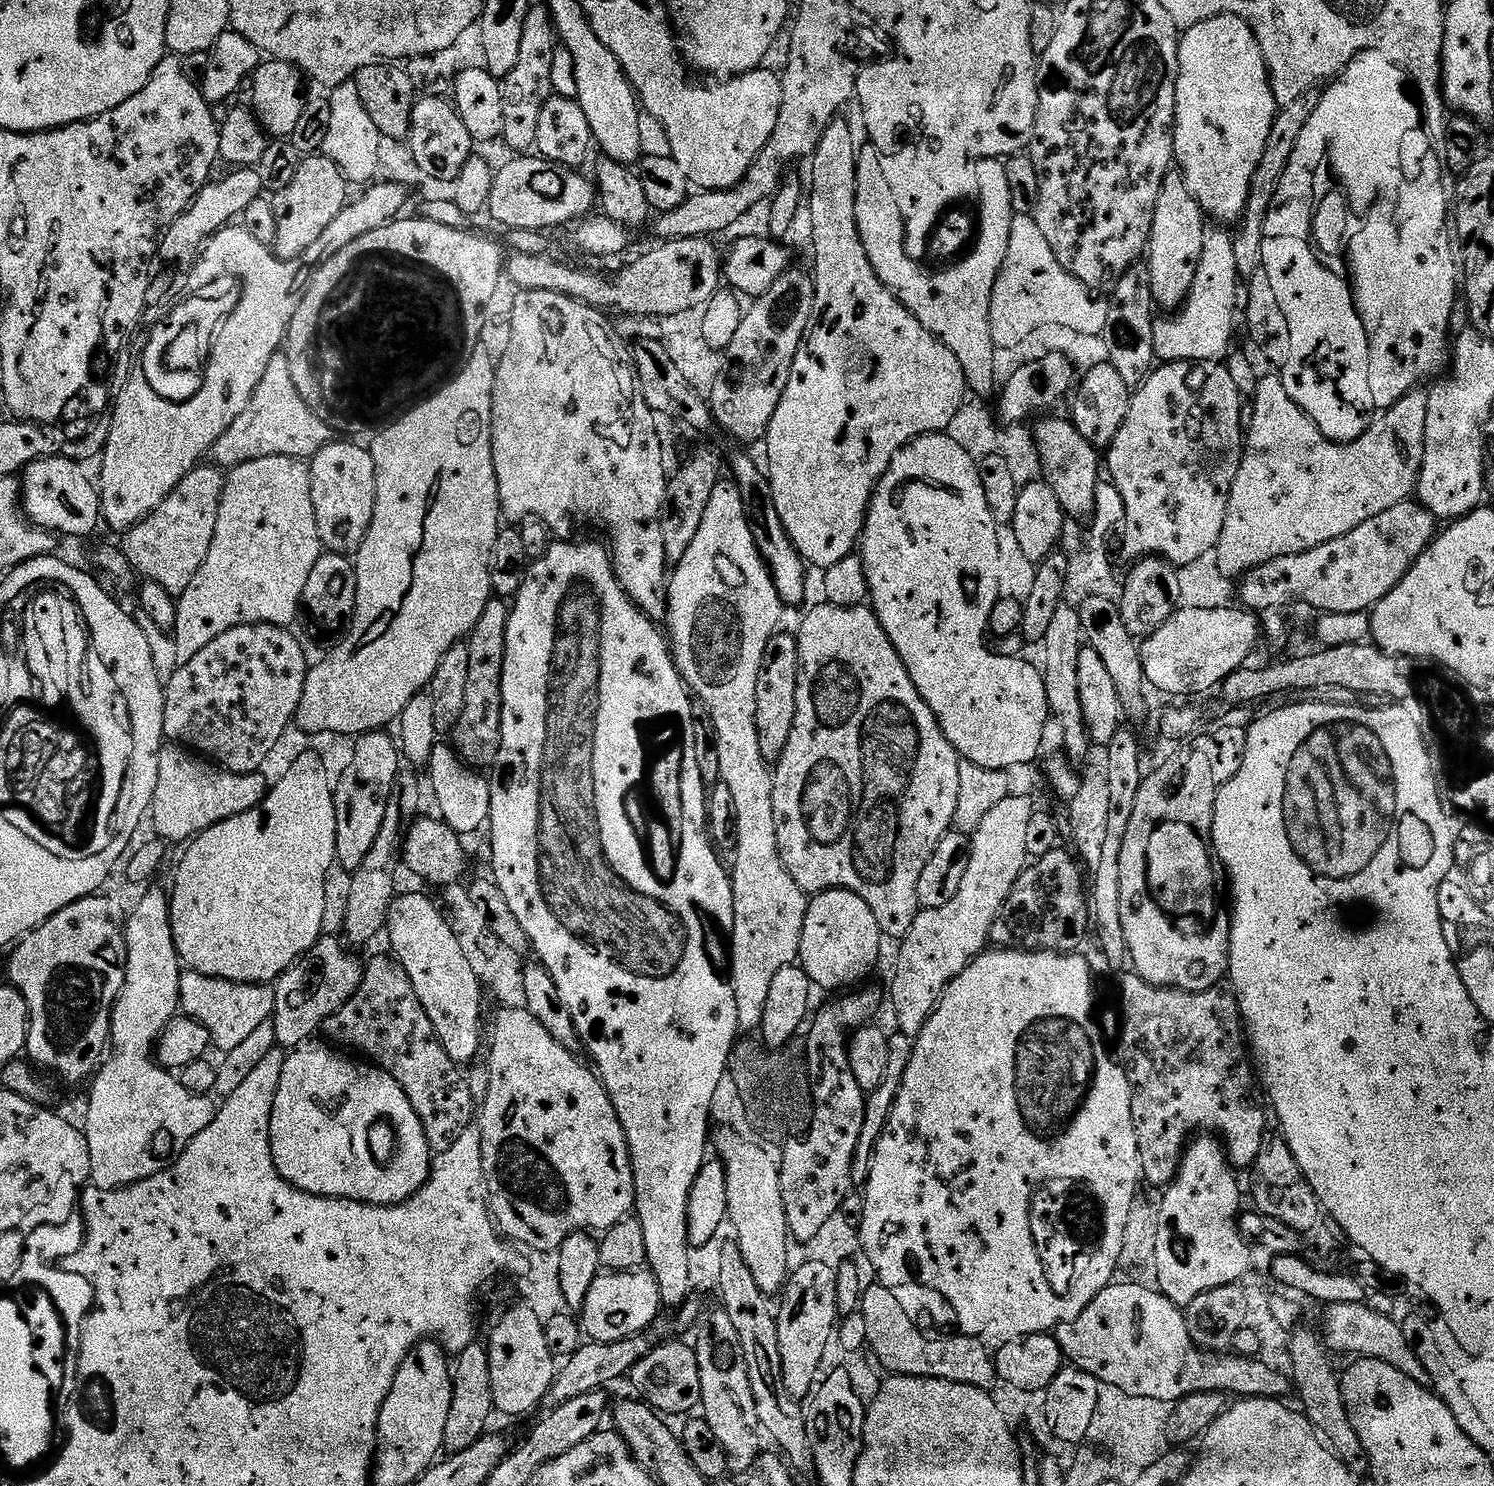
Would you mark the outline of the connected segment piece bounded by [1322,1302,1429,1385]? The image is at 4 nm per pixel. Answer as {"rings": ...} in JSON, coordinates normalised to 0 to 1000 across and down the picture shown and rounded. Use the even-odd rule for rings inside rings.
{"rings":[[[915,877],[910,878],[890,878],[886,886],[886,894],[885,898],[891,909],[900,910],[906,909],[909,913],[914,915],[924,915],[933,922],[938,922],[946,930],[955,932],[956,931],[954,922],[952,917],[946,911],[944,903],[941,903],[941,898],[936,890],[934,891],[929,886],[926,886],[924,883],[920,883],[918,880],[915,880]]]}

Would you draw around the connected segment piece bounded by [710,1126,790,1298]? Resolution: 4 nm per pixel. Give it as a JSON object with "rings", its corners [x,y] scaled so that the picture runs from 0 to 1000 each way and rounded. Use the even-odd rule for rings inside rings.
{"rings":[[[482,758],[479,760],[476,762],[475,767],[486,790],[487,823],[490,824],[493,828],[491,836],[495,840],[497,847],[499,847],[499,852],[502,852],[502,857],[505,857],[507,868],[510,868],[515,873],[521,873],[525,869],[529,858],[529,830],[526,822],[526,812],[523,809],[520,779],[516,778],[513,772],[503,770],[490,759]]]}

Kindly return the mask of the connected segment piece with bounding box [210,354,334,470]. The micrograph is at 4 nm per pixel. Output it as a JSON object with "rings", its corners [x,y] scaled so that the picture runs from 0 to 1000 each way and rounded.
{"rings":[[[190,238],[181,241],[178,246],[178,252],[175,252],[175,257],[173,257],[173,262],[170,262],[169,270],[157,281],[157,284],[146,295],[146,297],[141,305],[141,309],[148,316],[155,316],[165,311],[170,311],[173,308],[183,308],[193,307],[197,310],[208,310],[224,296],[224,291],[218,287],[216,281],[202,271],[202,265],[199,265],[199,260],[197,260],[197,254],[194,252],[194,244]]]}

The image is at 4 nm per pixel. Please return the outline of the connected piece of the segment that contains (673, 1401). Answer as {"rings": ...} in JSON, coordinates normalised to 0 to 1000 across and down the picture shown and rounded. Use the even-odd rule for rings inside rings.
{"rings":[[[442,904],[437,906],[432,914],[428,915],[422,924],[422,929],[426,934],[428,941],[433,945],[434,948],[438,948],[440,950],[445,954],[455,953],[457,950],[467,950],[469,948],[470,941],[470,925],[467,925],[467,914],[465,906],[461,904]]]}

